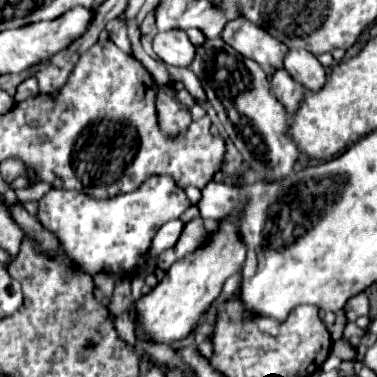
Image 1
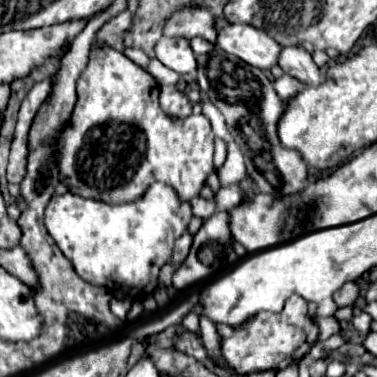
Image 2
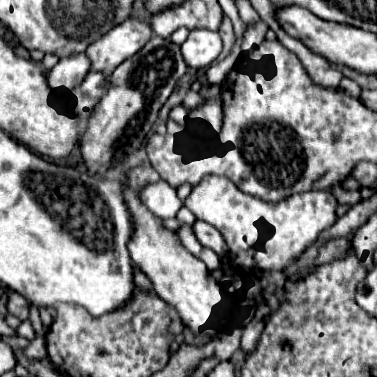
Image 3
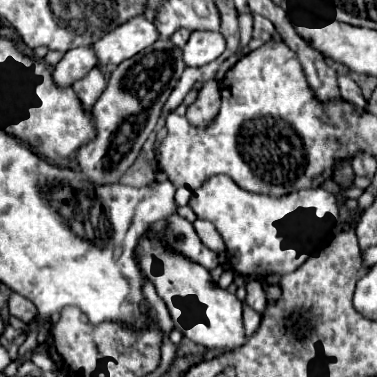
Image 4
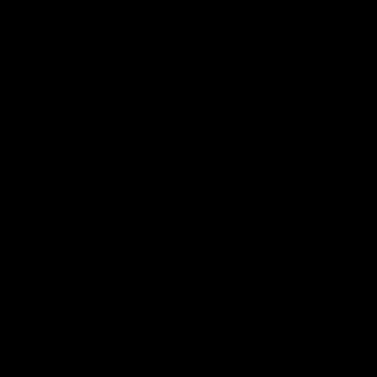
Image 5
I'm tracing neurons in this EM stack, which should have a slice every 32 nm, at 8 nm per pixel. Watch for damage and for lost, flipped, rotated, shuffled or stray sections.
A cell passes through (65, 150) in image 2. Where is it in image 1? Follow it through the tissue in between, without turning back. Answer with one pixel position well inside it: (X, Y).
(99, 135)

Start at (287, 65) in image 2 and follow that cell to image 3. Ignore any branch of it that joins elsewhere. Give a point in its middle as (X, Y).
(68, 74)

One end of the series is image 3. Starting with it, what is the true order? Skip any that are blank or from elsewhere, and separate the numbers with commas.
3, 1, 4, 2

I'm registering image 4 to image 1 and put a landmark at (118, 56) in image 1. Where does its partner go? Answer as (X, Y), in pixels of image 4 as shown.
(258, 56)

